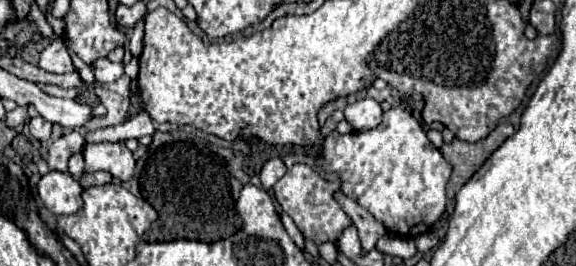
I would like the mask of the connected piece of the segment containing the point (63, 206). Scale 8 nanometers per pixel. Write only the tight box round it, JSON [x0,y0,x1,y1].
[38,173,82,215]

